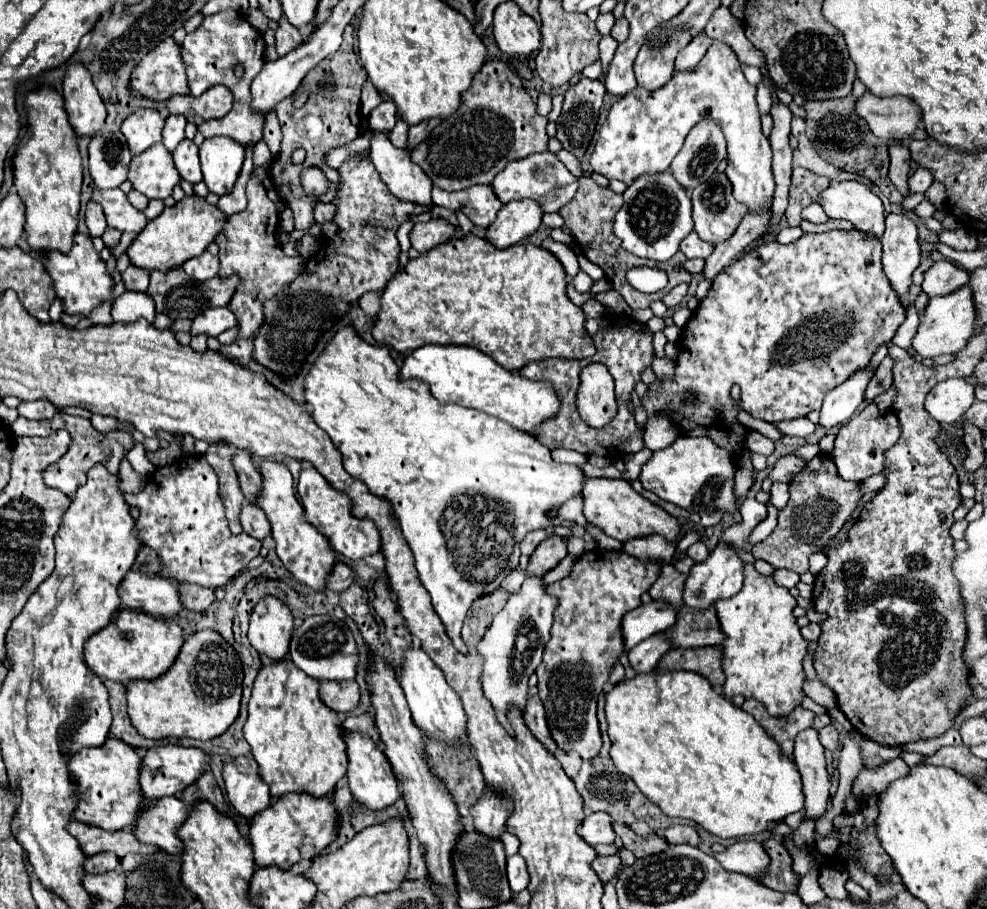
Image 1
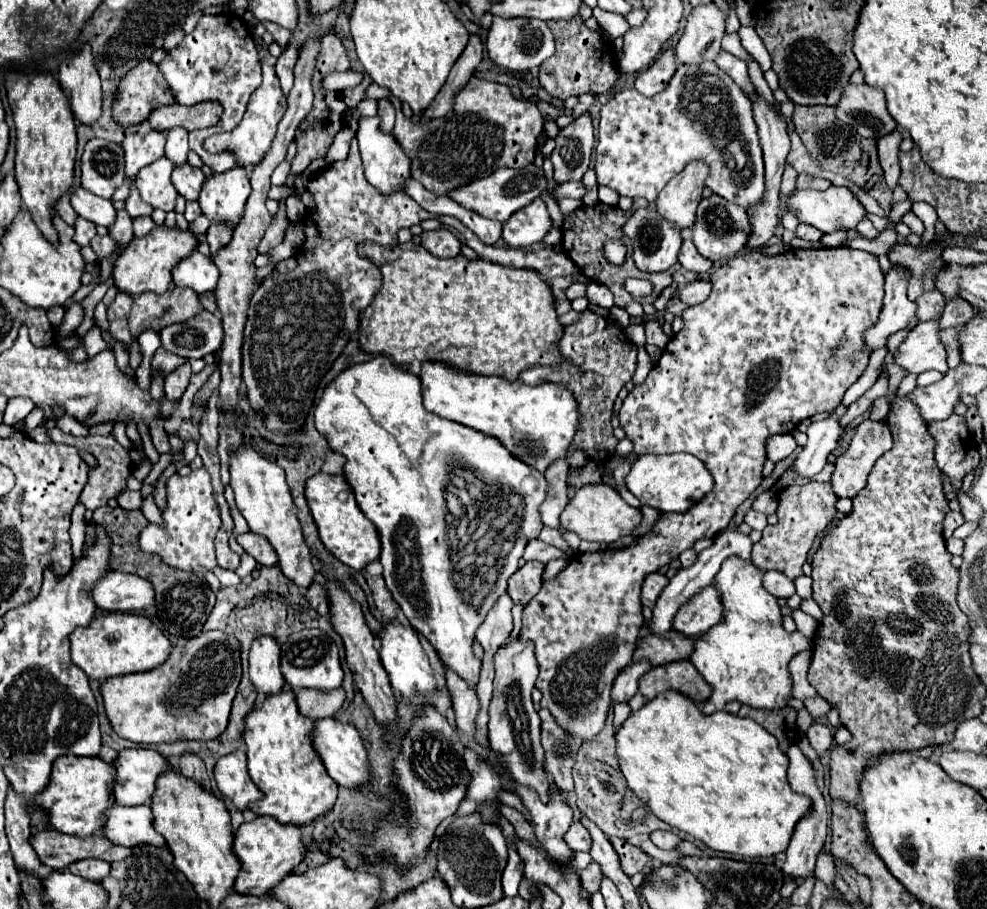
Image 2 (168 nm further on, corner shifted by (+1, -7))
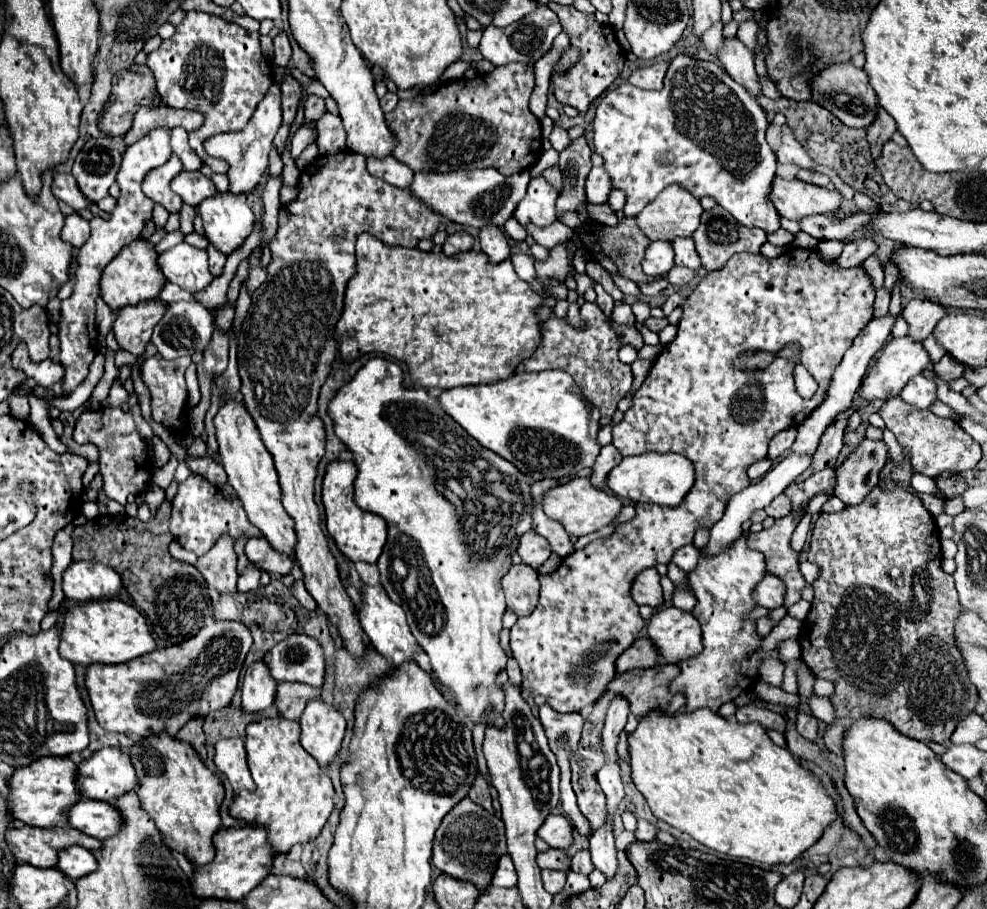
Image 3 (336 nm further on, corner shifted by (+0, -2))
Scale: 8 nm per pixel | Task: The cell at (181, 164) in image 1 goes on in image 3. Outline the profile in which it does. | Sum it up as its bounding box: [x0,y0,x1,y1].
[171,172,217,206]

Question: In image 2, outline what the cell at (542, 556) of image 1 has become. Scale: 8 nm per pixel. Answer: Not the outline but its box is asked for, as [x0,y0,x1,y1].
[506,561,544,605]

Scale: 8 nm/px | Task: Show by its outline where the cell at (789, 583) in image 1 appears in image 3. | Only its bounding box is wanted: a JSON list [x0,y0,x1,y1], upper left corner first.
[753,574,785,608]

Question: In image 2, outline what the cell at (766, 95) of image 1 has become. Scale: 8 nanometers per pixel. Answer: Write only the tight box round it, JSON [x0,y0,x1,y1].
[722,33,750,61]

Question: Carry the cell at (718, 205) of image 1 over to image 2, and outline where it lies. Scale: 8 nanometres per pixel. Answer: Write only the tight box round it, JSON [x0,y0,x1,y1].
[692,195,752,261]

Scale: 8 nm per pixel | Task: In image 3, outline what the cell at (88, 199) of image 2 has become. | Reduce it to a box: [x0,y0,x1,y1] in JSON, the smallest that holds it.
[53,174,93,212]

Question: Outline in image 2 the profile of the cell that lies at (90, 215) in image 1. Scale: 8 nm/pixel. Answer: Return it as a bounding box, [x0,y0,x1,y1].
[74,219,96,247]

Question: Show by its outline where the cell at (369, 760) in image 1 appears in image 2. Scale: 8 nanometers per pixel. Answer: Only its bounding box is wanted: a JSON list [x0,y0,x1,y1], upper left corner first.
[310,717,370,789]

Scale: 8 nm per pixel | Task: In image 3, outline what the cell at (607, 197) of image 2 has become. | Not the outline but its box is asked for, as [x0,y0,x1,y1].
[607,188,625,212]

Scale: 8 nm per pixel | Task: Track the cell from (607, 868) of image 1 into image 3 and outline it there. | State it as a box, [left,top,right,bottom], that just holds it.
[571,850,593,876]

